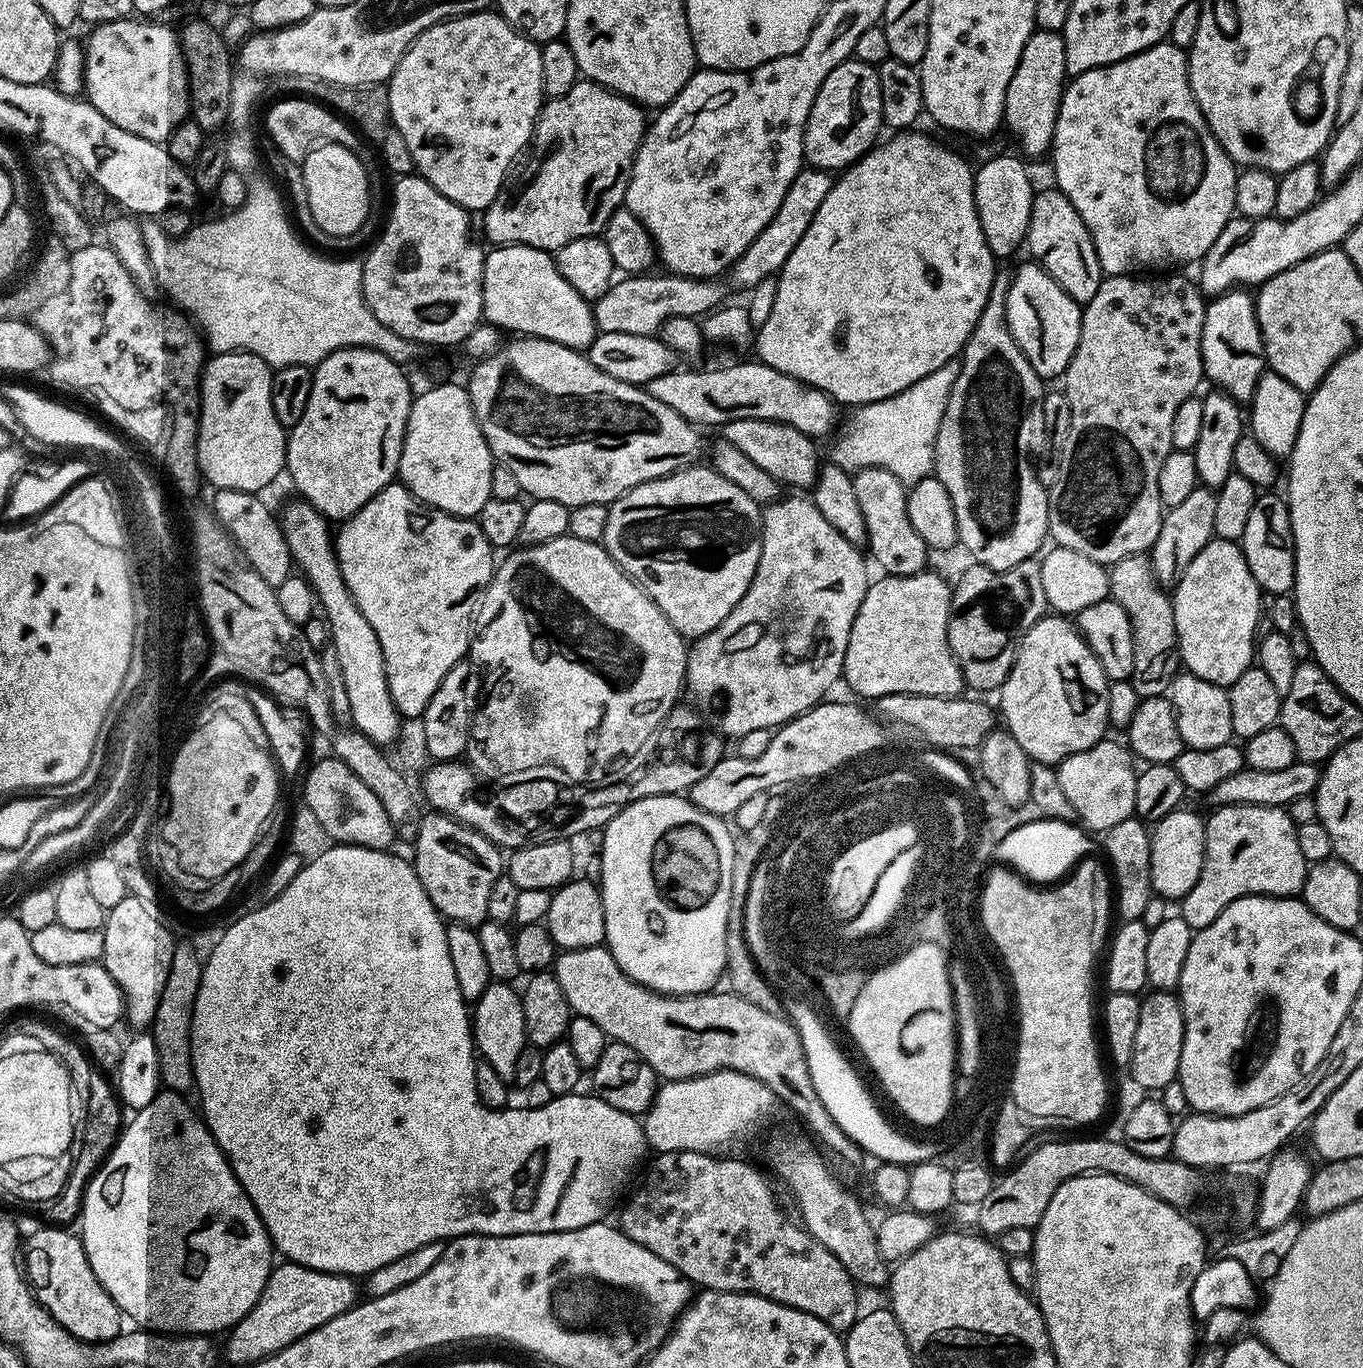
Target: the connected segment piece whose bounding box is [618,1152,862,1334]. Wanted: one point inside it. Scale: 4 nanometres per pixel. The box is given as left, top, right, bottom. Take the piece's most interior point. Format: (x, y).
(717, 1221)

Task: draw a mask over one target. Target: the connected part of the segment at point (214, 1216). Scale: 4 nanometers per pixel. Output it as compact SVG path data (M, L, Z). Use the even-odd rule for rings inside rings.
M161 1090L148 1106L132 1116L134 1118L129 1124L127 1121L123 1125L116 1145L108 1153L107 1160L96 1169L84 1191L83 1207L78 1217L78 1235L84 1244L90 1270L94 1270L94 1278L102 1282L106 1294L114 1298L121 1313L136 1323L133 1325L144 1330L169 1334L224 1334L242 1318L246 1318L250 1310L254 1310L274 1267L274 1249L258 1210L254 1210L254 1202L250 1202L246 1190L242 1190L230 1162L224 1157L224 1151L213 1138L208 1125L198 1115L197 1109L193 1105L192 1109L184 1099L179 1092Z

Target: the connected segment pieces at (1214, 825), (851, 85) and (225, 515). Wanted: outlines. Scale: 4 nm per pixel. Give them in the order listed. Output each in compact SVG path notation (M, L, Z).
M1235 804L1234 806L1226 806L1225 808L1216 808L1213 811L1213 816L1210 815L1205 819L1204 822L1204 865L1202 866L1202 874L1198 878L1198 882L1194 882L1194 890L1190 890L1190 894L1186 894L1184 899L1180 901L1180 914L1181 918L1185 920L1189 926L1192 927L1193 930L1199 930L1201 928L1205 928L1206 926L1210 926L1210 922L1214 922L1214 918L1218 918L1218 914L1222 914L1222 910L1226 910L1226 906L1230 906L1230 902L1234 902L1238 898L1242 898L1243 896L1286 896L1289 898L1295 897L1297 894L1303 893L1304 891L1304 879L1306 878L1306 874L1308 873L1308 869L1310 867L1308 861L1302 858L1302 849L1298 846L1298 838L1296 837L1296 825L1292 823L1292 819L1288 817L1287 811L1283 808L1267 808L1266 806L1246 806L1245 804Z
M855 58L842 61L830 74L810 106L810 118L806 118L804 127L804 159L811 167L825 170L843 170L856 163L869 148L877 143L880 128L882 129L882 90L878 86L878 74L873 65Z
M222 488L215 495L210 511L236 545L244 563L253 568L258 578L262 578L262 582L266 582L271 588L282 586L282 582L286 582L286 578L293 575L294 561L286 546L284 530L277 513L275 516L255 492Z

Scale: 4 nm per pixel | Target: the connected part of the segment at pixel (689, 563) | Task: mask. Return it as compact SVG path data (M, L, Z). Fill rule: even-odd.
M689 466L671 472L613 500L602 541L613 562L644 589L685 638L705 636L728 617L756 577L758 558L762 554L761 505L756 504L750 494L738 490L734 482L726 482L715 468L700 467Z

